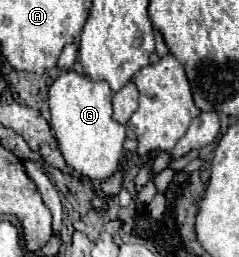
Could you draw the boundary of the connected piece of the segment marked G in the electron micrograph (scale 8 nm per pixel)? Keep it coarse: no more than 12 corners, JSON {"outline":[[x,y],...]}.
{"outline":[[77,72],[49,88],[51,128],[79,178],[119,170],[111,88]]}

